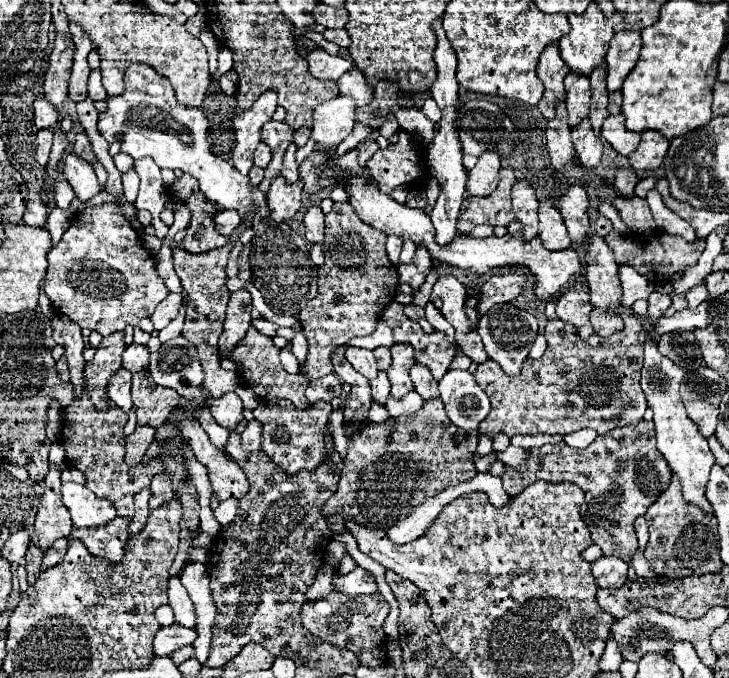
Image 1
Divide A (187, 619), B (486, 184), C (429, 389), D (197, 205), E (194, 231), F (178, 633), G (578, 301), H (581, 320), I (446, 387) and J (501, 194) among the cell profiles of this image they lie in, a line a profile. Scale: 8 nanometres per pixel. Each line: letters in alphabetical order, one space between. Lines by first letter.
A
B
C
D E
F
G H
I
J

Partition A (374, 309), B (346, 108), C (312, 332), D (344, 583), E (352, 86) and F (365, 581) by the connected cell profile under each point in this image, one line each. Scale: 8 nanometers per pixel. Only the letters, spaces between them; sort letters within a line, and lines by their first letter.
A C
B
D F
E

